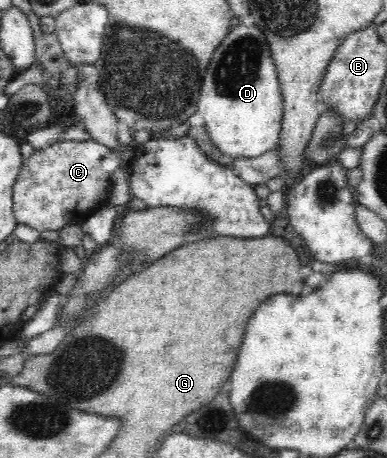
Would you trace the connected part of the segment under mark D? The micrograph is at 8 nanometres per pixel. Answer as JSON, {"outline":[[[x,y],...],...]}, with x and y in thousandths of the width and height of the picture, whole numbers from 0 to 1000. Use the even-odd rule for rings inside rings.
{"outline":[[[618,48],[599,57],[587,81],[576,81],[576,94],[550,116],[550,124],[535,142],[509,240],[527,255],[527,273],[537,282],[550,312],[576,334],[597,338],[607,347],[618,341],[641,345],[674,341],[721,314],[724,275],[731,273],[731,210],[724,207],[721,166],[713,164],[711,131],[700,129],[700,105],[693,103],[690,81],[680,81],[680,68],[664,55],[654,55],[654,50],[633,55],[633,50]],[[571,146],[576,146],[576,164],[545,168]]]}

